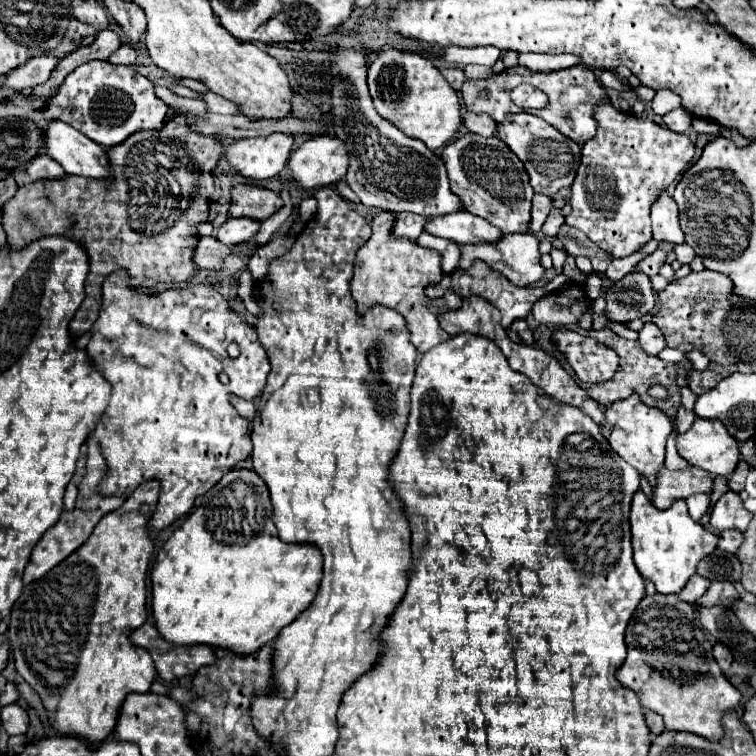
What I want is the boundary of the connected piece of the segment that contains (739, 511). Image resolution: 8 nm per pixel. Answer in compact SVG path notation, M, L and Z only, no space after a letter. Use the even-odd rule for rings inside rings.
M726 491L712 509L710 523L716 531L726 531L726 529L740 529L746 531L748 523L752 519L752 513L744 509L744 503L738 493Z

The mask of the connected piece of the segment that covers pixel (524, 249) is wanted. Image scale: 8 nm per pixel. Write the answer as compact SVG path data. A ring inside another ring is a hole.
M516 233L516 235L504 235L500 241L490 243L490 245L462 245L460 247L462 257L460 257L460 265L458 267L470 267L472 259L480 259L486 261L492 269L496 269L498 273L502 273L506 279L510 279L516 287L528 287L536 281L540 281L546 273L546 269L540 263L540 251L538 251L538 239L530 233Z

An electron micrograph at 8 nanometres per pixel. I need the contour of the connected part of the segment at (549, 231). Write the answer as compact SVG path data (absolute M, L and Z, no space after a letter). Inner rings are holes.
M552 209L544 227L542 227L542 233L548 235L548 237L556 237L556 233L560 231L562 225L564 225L564 211L562 209Z

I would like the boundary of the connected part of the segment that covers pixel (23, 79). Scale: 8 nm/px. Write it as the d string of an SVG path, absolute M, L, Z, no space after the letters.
M36 55L34 59L26 61L22 67L14 69L2 83L2 87L22 91L22 89L32 89L40 83L46 83L52 69L56 67L58 59L48 57L48 55Z

